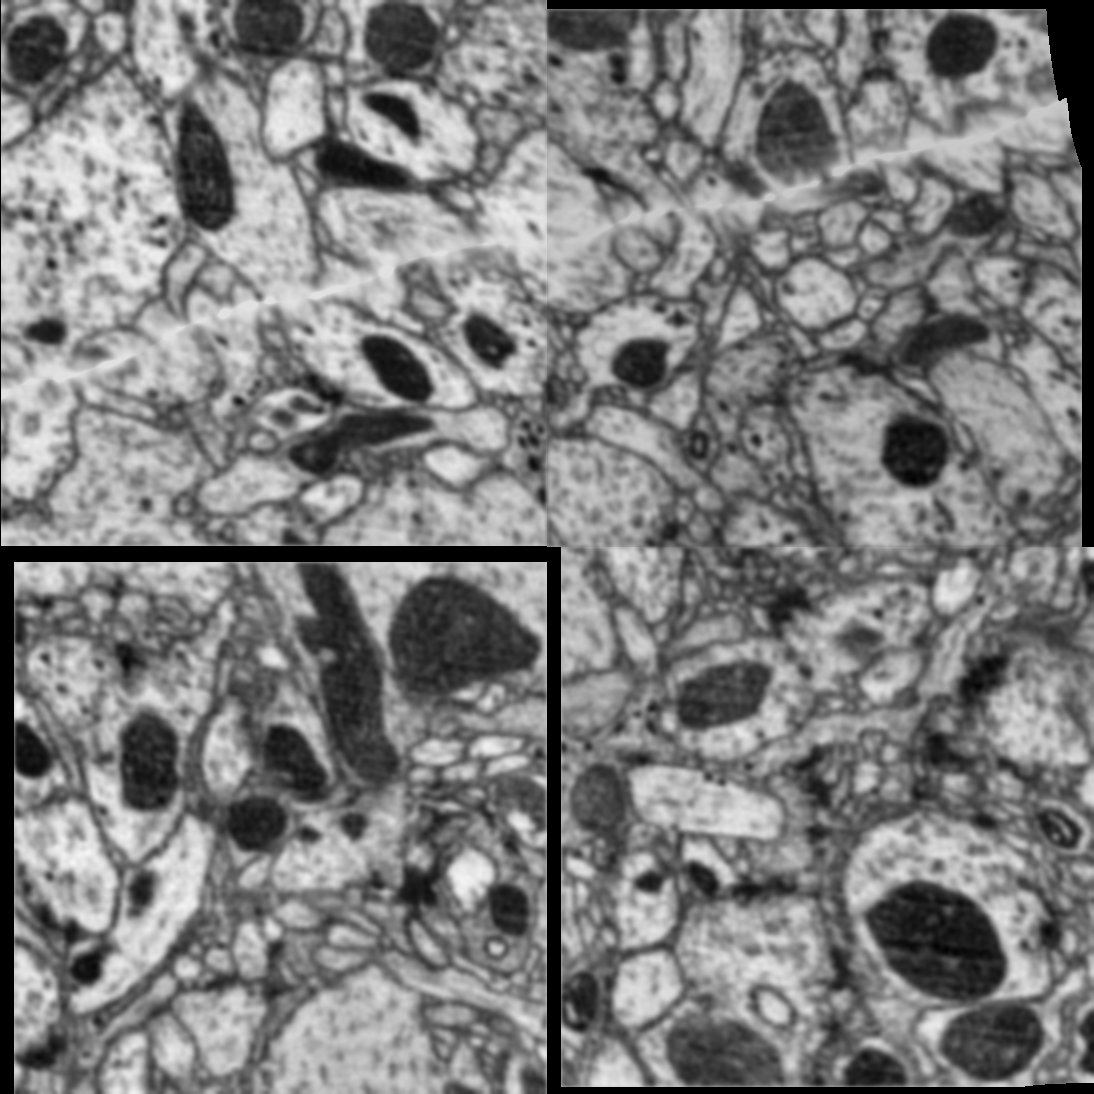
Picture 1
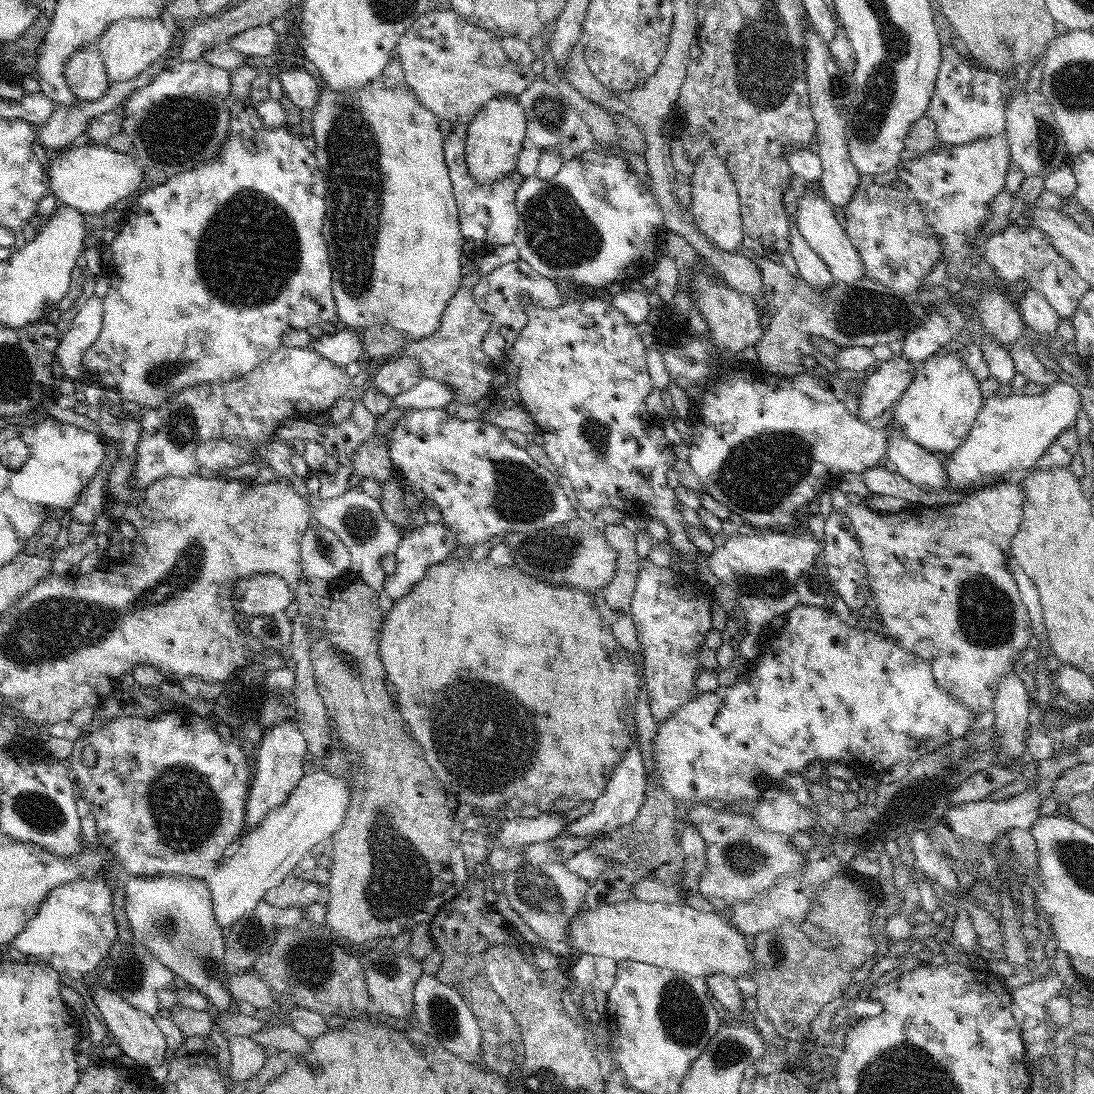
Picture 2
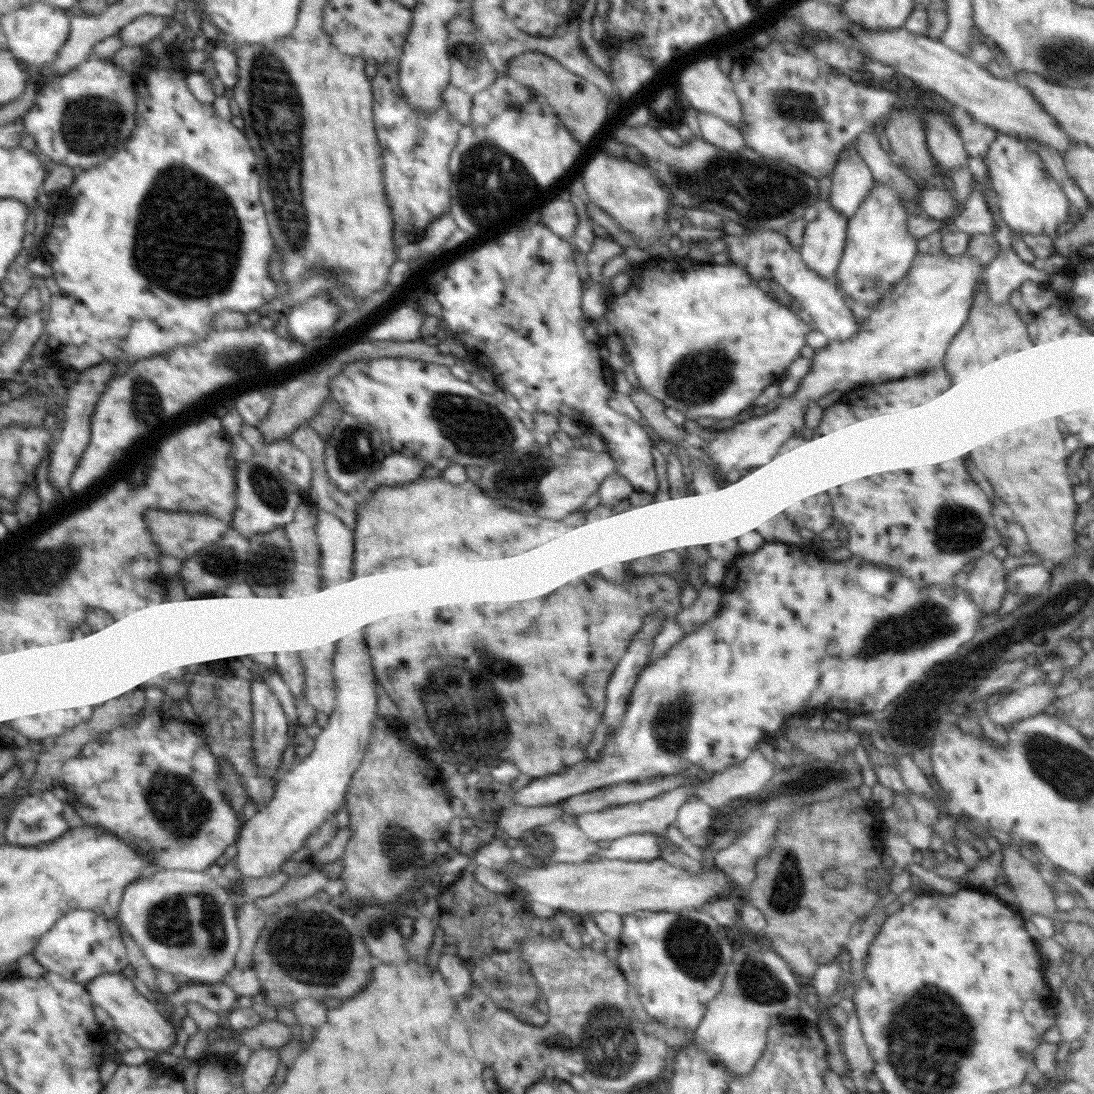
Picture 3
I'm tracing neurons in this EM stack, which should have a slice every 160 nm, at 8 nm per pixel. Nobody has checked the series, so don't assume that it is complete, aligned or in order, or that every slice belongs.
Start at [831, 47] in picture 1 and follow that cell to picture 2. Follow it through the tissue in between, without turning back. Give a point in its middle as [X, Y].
[968, 103]

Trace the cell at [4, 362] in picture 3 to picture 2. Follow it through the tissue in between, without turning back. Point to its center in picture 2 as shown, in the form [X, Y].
[83, 336]

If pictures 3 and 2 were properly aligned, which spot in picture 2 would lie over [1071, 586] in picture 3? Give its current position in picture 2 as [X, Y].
[1093, 681]

